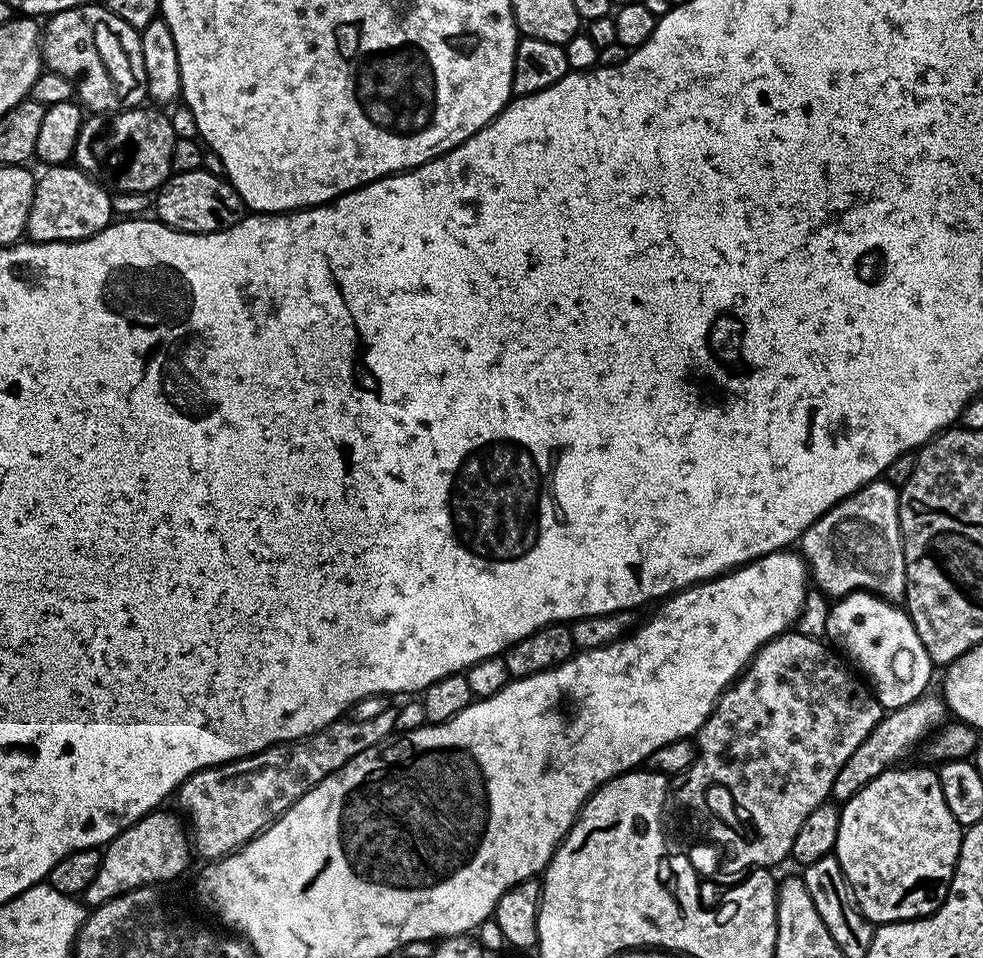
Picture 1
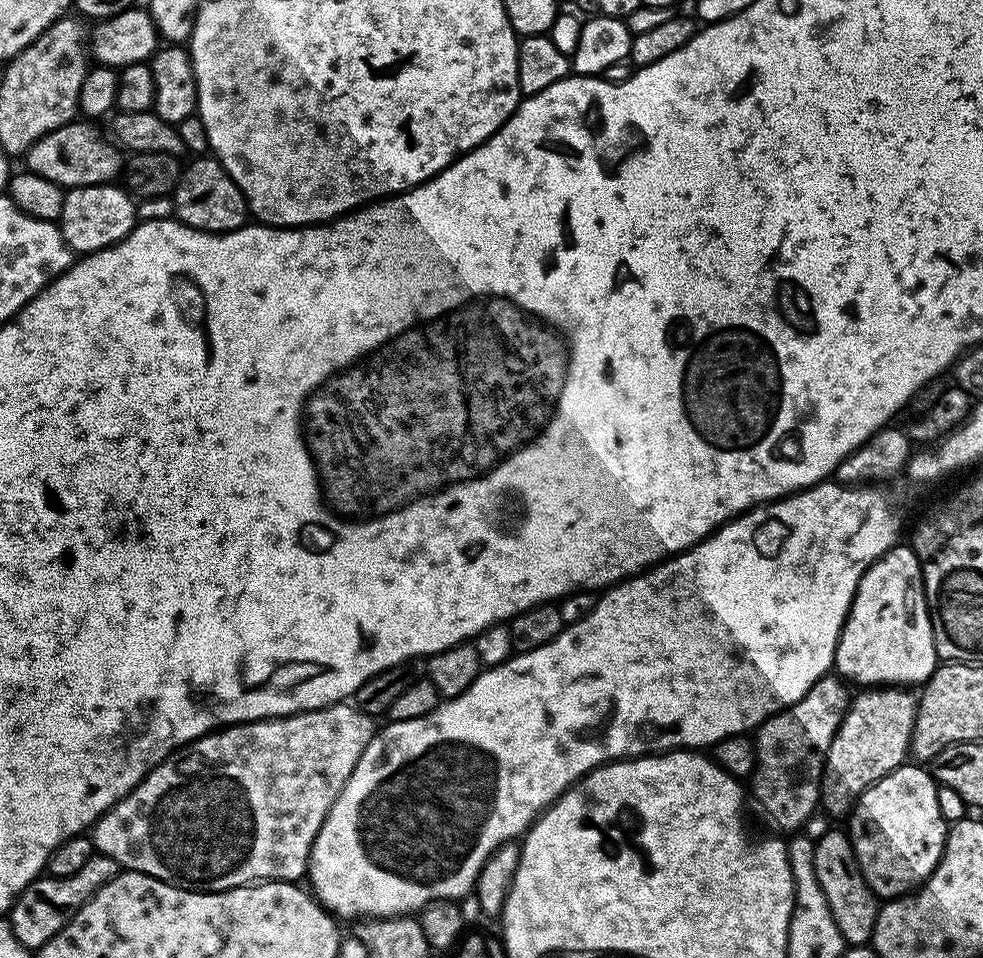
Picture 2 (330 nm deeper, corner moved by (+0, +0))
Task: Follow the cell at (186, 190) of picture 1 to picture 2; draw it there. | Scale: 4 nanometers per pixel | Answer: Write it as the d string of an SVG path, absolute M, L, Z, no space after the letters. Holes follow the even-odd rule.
M196 158L193 164L183 169L180 181L174 193L174 216L181 224L188 224L200 232L232 232L235 228L242 228L249 223L250 213L248 203L242 190L232 181L232 175L227 172L215 158Z

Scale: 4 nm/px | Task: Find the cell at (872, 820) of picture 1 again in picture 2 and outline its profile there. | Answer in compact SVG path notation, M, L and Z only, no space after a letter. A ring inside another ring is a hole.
M905 762L872 784L850 813L850 835L862 874L880 898L899 898L924 883L944 856L949 825L938 810L938 785L927 767Z

